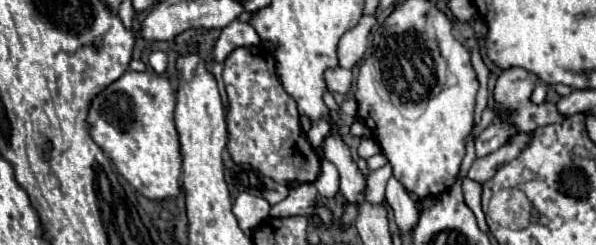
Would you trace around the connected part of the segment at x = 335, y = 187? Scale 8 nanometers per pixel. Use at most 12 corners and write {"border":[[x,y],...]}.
{"border":[[330,161],[314,185],[322,197],[339,191],[338,169]]}

